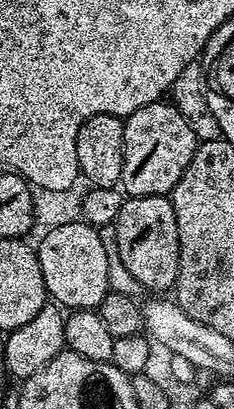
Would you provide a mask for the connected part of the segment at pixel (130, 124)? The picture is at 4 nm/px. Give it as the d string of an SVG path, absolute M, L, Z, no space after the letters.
M157 101L138 109L133 115L124 119L124 160L122 161L122 177L119 186L125 196L134 195L168 195L178 185L178 181L186 173L186 165L194 157L198 141L194 137L194 129L186 125L186 117L178 113L178 109L168 101Z

